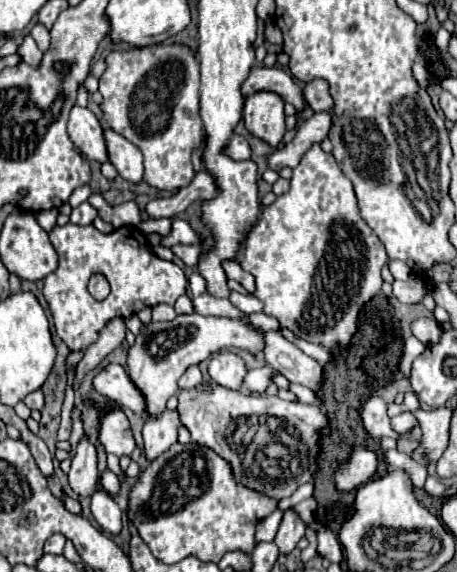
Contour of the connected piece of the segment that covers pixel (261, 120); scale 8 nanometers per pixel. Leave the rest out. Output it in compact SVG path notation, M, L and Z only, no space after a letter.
M266 90L252 94L244 100L242 120L250 134L268 142L270 146L278 146L286 132L284 100L278 98L278 94L270 94Z

